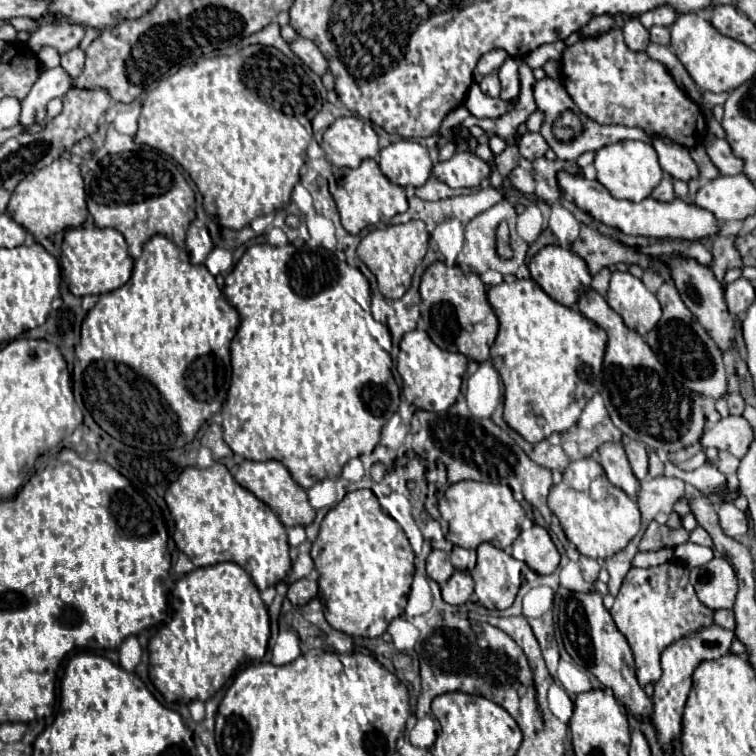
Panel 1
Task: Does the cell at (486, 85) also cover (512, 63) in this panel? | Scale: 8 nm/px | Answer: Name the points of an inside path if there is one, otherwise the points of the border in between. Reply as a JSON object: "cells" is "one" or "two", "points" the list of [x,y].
{"cells":"two","points":[[498,73],[501,85],[500,98]]}

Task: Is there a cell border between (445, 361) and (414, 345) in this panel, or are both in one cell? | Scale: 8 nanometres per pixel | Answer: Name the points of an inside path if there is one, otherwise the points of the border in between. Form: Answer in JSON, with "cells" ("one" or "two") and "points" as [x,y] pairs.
{"cells":"one","points":[[438,361]]}

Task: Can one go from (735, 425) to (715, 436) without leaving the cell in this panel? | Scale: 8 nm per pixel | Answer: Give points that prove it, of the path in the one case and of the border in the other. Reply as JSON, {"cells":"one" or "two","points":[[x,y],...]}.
{"cells":"one","points":[[726,429]]}

